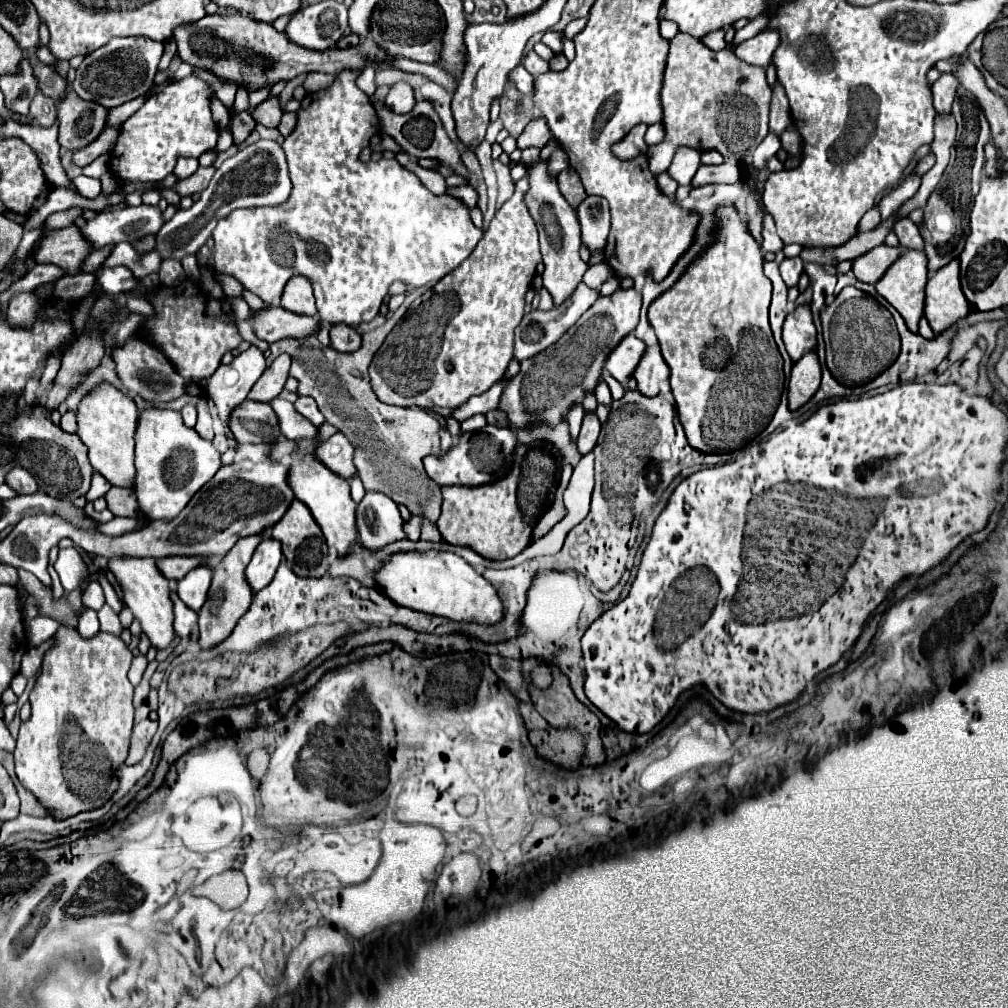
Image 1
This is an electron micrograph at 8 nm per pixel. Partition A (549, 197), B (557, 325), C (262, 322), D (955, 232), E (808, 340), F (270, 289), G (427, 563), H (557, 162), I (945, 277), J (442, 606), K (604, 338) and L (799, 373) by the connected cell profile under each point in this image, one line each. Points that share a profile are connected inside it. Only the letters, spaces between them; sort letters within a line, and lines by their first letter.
A
B
C
D
E
F
G J
H
I
K
L

